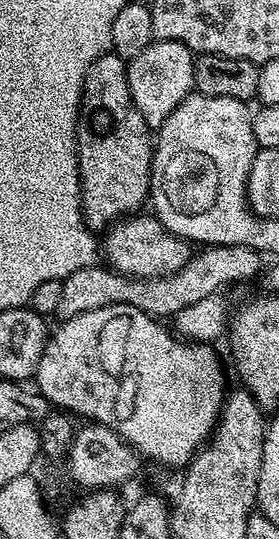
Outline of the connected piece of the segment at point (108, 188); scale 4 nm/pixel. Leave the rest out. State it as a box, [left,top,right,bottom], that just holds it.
[78,53,155,233]

